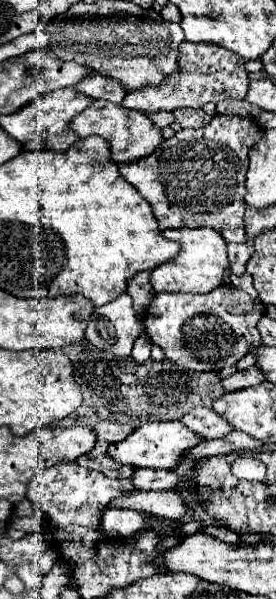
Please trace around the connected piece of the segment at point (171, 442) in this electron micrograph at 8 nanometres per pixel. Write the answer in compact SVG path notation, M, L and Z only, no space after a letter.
M169 421L169 423L145 423L139 429L135 429L127 439L109 445L109 455L113 461L121 465L131 467L147 467L147 469L173 469L183 453L191 447L195 447L203 437L195 435L191 429L187 429L181 421Z

